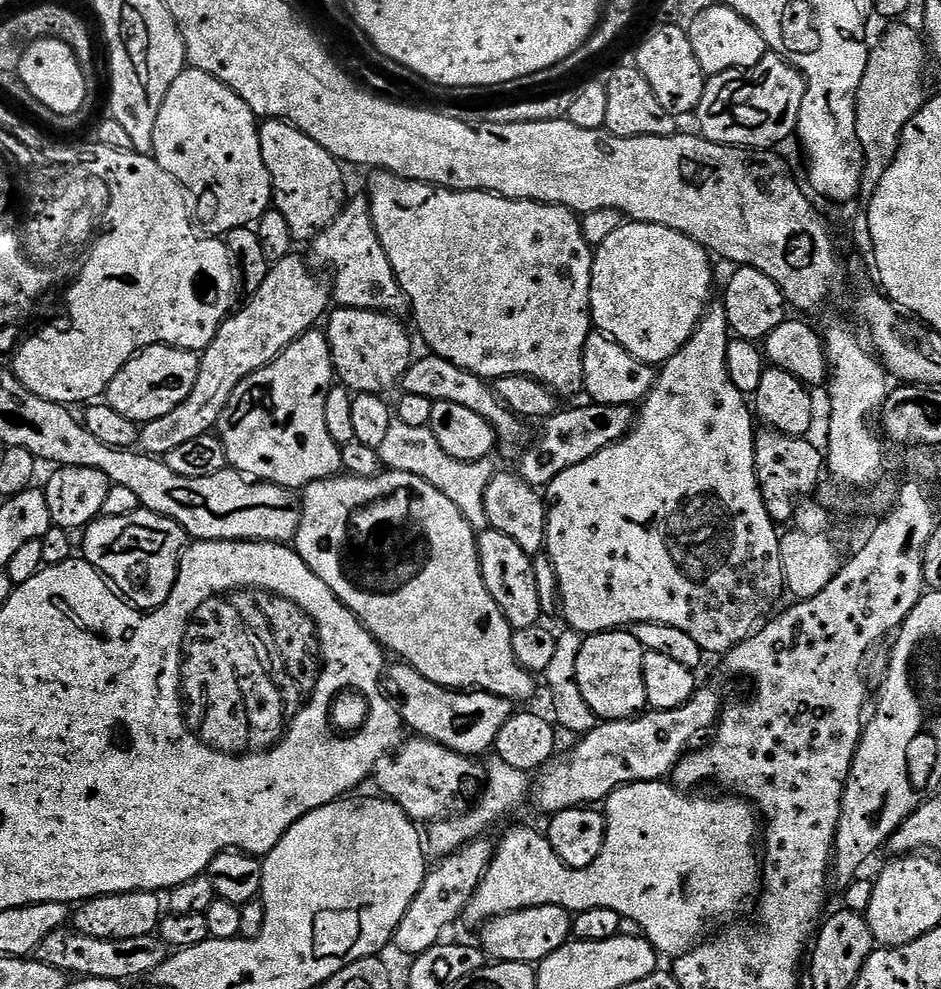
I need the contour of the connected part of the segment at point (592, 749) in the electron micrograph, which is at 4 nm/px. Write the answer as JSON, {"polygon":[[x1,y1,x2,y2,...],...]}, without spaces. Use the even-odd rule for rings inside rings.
{"polygon":[[700,686,685,704,674,710,648,710,630,720,597,723,597,728,590,729,581,740,579,737,571,745,569,756,561,755,537,784,535,781,534,800,536,796,537,806,547,814,567,808,596,806,599,800,600,803,607,801,610,793,627,784,671,777,680,757,715,729,721,707,719,694,712,688]]}

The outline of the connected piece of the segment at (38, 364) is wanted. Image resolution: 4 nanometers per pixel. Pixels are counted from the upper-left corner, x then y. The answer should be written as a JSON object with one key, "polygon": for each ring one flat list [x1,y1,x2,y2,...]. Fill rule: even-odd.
{"polygon":[[96,142,96,168,100,168,100,172,104,172,104,176,108,176,108,211,106,213,108,229,100,237,95,238,91,245,96,250,93,254,96,260,85,259,82,264,82,271,67,285,67,288,69,287,69,321,60,320,57,324,48,324,45,328,38,329,29,340,27,337,15,349,14,355,11,357,11,359,13,358,12,364,10,363,10,371,16,375,18,382,22,382,22,386,26,386,26,390,30,390,30,394,38,394,38,398,46,398,46,402,65,406,73,406,72,404,84,406,89,402,99,401,107,393,114,374,118,374,118,370,122,370,122,366,126,366,126,362,130,362,130,358,134,358,143,348,149,348,155,344,169,344,172,348,186,348,190,352,203,353,204,349,210,346,210,342,218,334,220,325,228,319,230,309,233,307,234,261,232,253,228,251,227,243,223,239,205,238,198,231,197,225,194,223,193,213,190,211,190,200,183,186,170,174,166,174,166,170,162,170,162,166,151,155,111,148,99,142]]}

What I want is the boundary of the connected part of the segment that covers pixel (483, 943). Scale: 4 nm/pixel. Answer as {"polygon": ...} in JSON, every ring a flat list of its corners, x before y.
{"polygon":[[534,906,526,910,514,910,498,918,488,920,479,929,479,947,484,949,485,957,501,964,539,965,554,950,569,943,572,935,573,913,562,906]]}

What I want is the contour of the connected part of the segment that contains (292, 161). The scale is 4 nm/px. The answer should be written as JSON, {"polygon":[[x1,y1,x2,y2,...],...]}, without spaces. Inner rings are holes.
{"polygon":[[268,118,259,125,259,129,262,162,266,162,266,170,272,179,272,203,275,211,280,212,282,218,286,218,293,241,311,242,321,236,340,217,340,212,349,199,350,193,344,189,345,169,341,161,335,160,330,153,322,150,322,146,314,142,314,138,310,138,305,132,298,130,296,125,289,124,286,120]]}

